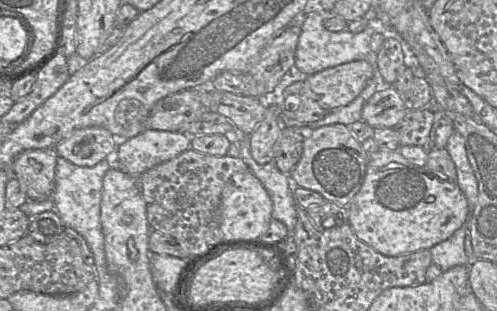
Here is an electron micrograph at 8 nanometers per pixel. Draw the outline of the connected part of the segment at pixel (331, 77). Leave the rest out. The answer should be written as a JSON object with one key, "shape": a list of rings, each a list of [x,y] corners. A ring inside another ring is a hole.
{"shape":[[[373,59],[356,60],[307,76],[310,89],[327,111],[351,103],[375,76]]]}

